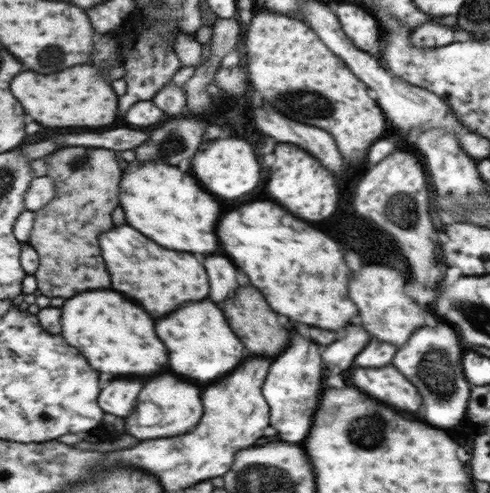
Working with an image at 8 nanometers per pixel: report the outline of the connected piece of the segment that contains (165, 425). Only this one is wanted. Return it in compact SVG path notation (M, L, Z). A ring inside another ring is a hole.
M155 376L155 380L147 382L143 388L143 396L139 396L139 408L125 418L125 432L133 438L147 440L147 438L167 438L189 432L197 420L201 418L201 402L199 402L199 388L179 382L173 376ZM151 406L161 408L161 416L151 416Z

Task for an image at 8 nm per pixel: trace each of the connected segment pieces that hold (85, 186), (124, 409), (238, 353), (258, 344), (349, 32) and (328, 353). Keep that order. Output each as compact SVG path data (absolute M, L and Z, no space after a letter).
M73 146L57 149L43 160L48 167L46 176L55 182L55 197L34 212L27 239L27 244L38 255L38 266L33 274L37 290L49 298L71 298L85 290L111 288L111 274L107 274L105 260L99 256L97 236L113 228L109 216L119 202L122 177L115 151Z
M113 380L107 384L107 388L103 388L99 404L103 404L103 412L125 418L129 410L133 410L139 390L141 384L135 380Z
M209 300L187 304L187 308L181 308L175 316L159 320L159 336L163 336L167 348L171 348L171 370L197 382L215 382L235 370L249 356L229 330L223 312Z
M251 286L237 288L223 304L225 304L223 312L227 312L227 320L231 320L231 328L235 328L235 332L239 332L239 336L243 336L243 344L247 344L247 350L251 354L269 358L271 354L277 354L283 348L287 348L287 344L289 344L287 330L283 330L277 324L277 314L271 312L271 308L265 304L263 296L255 288L251 288Z
M351 4L337 6L335 14L341 24L341 30L353 42L353 46L366 53L369 48L373 48L379 30L377 30L377 22L369 14L365 14L361 8Z
M345 328L345 336L341 340L335 340L331 346L323 350L323 360L327 360L327 366L337 366L341 370L349 368L355 354L367 344L369 336L361 328Z

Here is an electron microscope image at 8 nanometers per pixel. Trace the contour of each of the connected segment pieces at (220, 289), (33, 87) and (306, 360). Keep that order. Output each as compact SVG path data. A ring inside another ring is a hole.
M207 256L203 258L203 266L207 270L209 278L209 300L223 302L229 292L235 290L237 280L235 280L235 268L231 266L229 260L221 256Z
M85 64L57 74L21 72L15 80L11 80L11 92L15 92L19 104L27 108L27 116L45 128L99 128L111 124L115 118L115 94L103 76Z
M295 334L295 344L277 356L271 364L271 376L267 376L267 384L263 384L263 396L267 396L267 404L271 404L271 428L277 432L281 442L297 444L301 442L309 428L311 416L315 416L317 402L321 398L321 358L317 354L317 346L299 334Z

